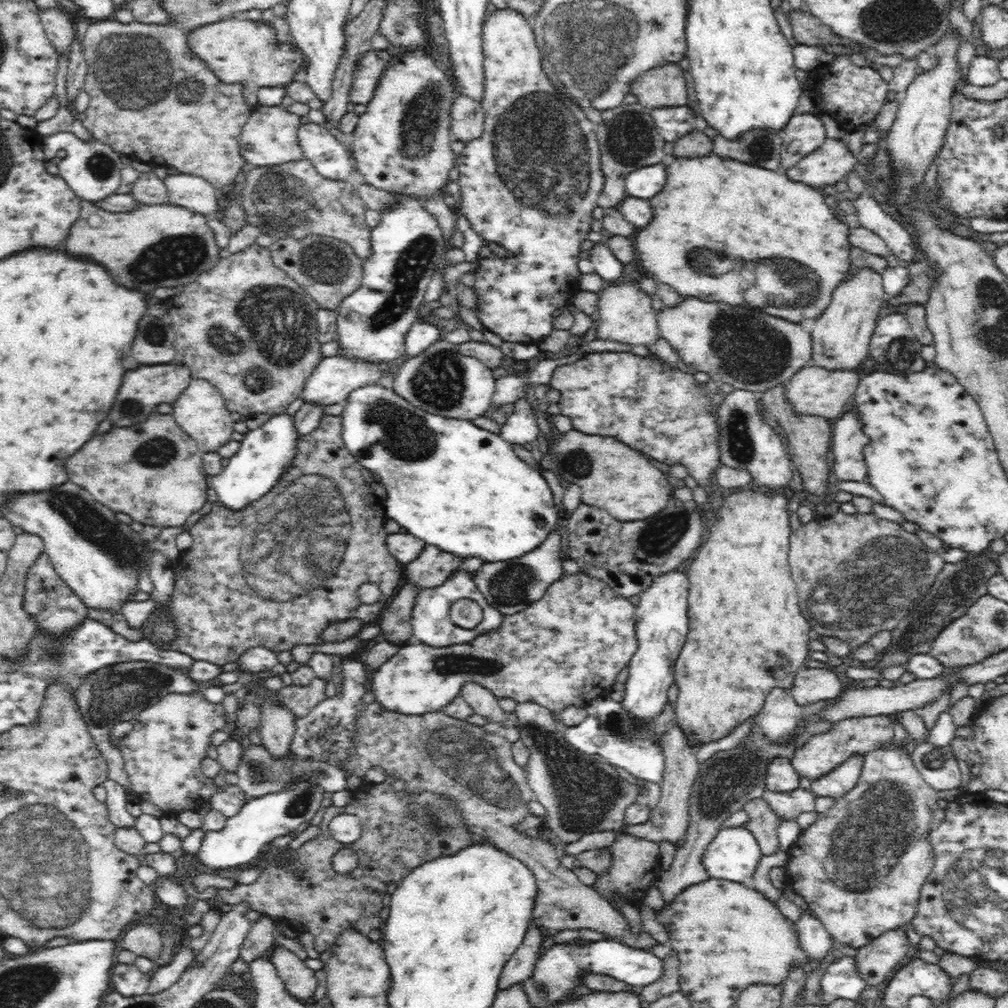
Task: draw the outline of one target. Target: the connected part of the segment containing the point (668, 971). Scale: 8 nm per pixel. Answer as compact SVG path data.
M670 946L668 954L662 961L664 962L664 974L650 985L636 987L639 994L642 994L642 998L646 998L646 1003L654 1002L679 990L679 960L676 949Z

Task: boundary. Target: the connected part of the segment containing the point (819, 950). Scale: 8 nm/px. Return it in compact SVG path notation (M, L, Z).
M802 909L799 916L800 918L795 922L795 928L800 937L802 949L806 949L808 957L822 960L831 947L833 938L812 911Z

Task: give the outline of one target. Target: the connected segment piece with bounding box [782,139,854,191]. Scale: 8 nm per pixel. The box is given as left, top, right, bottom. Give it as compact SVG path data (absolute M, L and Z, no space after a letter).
M826 139L818 150L807 154L799 164L782 172L790 180L831 191L832 186L838 180L842 181L842 176L852 170L852 166L854 166L854 158L846 150L846 146L842 142Z

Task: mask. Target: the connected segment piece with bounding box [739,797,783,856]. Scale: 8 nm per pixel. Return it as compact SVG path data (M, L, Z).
M764 797L748 799L741 810L748 815L748 820L741 823L740 827L750 829L751 834L757 839L759 849L764 856L772 856L780 850L778 841L778 828L783 821L782 817L770 807L770 803Z

